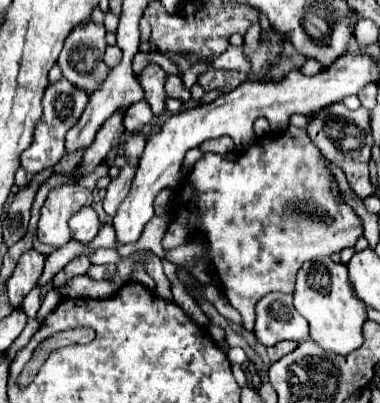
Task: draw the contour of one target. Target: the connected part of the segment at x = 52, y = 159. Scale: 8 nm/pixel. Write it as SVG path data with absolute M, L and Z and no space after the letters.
M61 78L57 84L47 86L43 96L43 118L35 128L31 146L21 154L21 166L27 170L27 180L31 180L35 172L57 164L65 156L65 132L79 120L87 100L89 96L71 82L67 82L65 78Z

